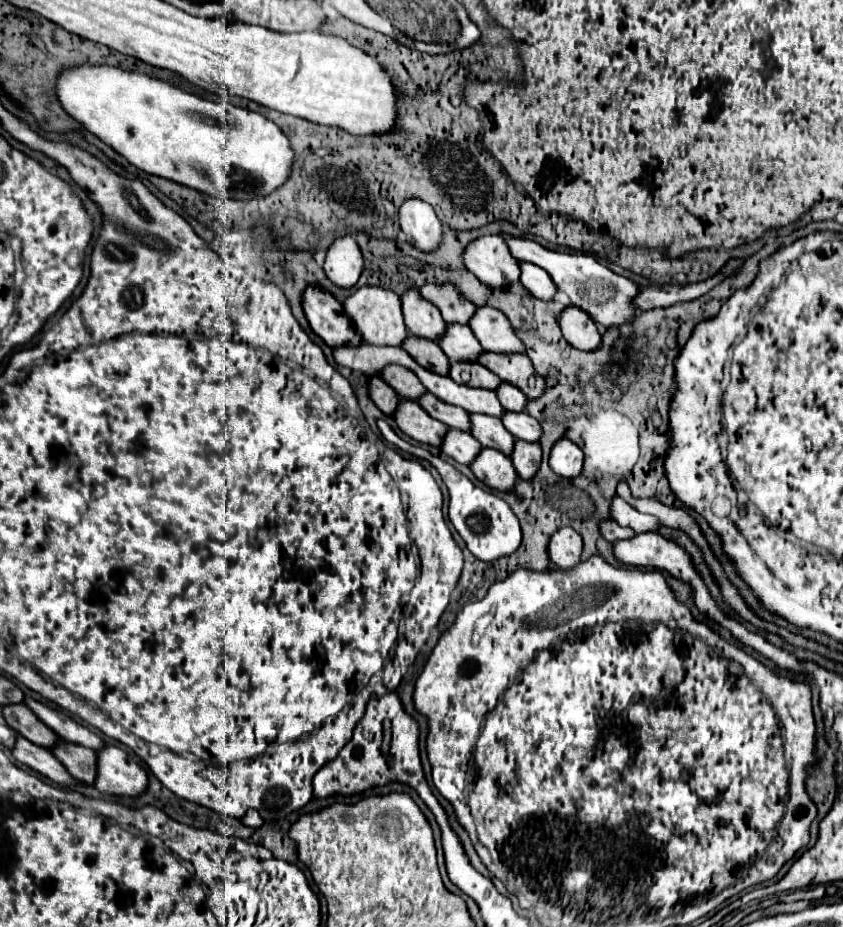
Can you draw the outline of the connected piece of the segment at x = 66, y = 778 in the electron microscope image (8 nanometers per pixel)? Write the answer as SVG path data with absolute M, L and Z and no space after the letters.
M17 736L15 748L11 752L19 764L29 766L31 770L51 778L53 782L59 782L65 786L75 784L75 778L71 778L71 774L61 766L61 762L47 748L41 748L37 744L31 744L23 736Z

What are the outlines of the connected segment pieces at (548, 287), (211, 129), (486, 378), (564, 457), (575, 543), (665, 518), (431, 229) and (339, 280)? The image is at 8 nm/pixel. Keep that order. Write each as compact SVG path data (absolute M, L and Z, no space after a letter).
M519 262L519 268L521 268L519 282L527 288L529 294L533 294L541 300L551 300L553 298L557 286L553 284L553 280L549 278L549 274L543 268L539 268L531 262Z
M77 66L65 70L57 80L57 96L63 108L79 120L89 132L99 136L133 166L147 174L155 174L189 188L201 190L217 198L247 200L265 196L279 188L289 176L293 150L285 134L267 118L257 112L243 110L233 104L219 104L189 94L169 82L151 78L139 72L127 72L115 66Z
M467 360L451 364L449 366L449 376L457 384L467 384L467 386L477 386L477 388L489 388L489 390L495 390L497 384L501 384L501 380L499 380L497 374L493 374L491 370L487 370L485 366L481 366L477 362L467 362Z
M559 438L551 448L549 468L563 478L579 476L579 472L583 468L581 448L577 444L573 444L569 438Z
M571 526L559 528L551 540L549 540L549 558L559 568L573 568L579 564L583 550L583 539L579 532L575 532Z
M623 482L621 484L621 498L629 504L629 506L633 506L635 510L639 510L639 512L645 512L645 514L651 514L651 516L655 516L663 526L667 526L667 528L681 528L685 534L689 534L691 538L695 536L695 534L701 534L701 530L699 530L699 526L693 522L693 518L685 512L685 510L681 510L681 508L671 508L671 506L665 506L665 504L661 504L659 500L645 500L645 498L633 498L631 496L631 492L629 492L629 486Z
M407 198L399 206L399 226L403 238L419 250L435 250L441 240L441 222L431 204Z
M353 234L335 238L335 242L327 250L323 268L331 282L341 288L351 288L357 284L363 270L363 254Z

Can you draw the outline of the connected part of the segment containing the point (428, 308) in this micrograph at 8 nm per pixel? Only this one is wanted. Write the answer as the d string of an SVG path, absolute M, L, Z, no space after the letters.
M417 288L405 290L405 294L401 296L401 308L409 334L437 340L437 336L441 336L441 332L445 330L445 320L441 318L441 312L437 312L435 304L421 298Z

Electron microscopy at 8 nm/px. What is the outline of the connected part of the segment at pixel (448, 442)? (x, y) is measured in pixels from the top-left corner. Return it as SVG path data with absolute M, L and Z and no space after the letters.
M449 428L441 442L441 452L465 466L469 464L469 460L473 460L473 456L479 450L481 450L481 444L477 444L477 440L473 440L469 432L463 432L457 428Z

